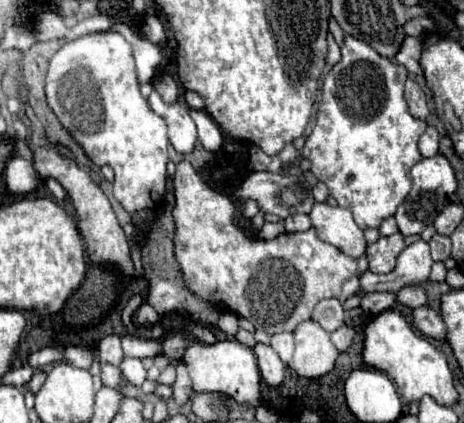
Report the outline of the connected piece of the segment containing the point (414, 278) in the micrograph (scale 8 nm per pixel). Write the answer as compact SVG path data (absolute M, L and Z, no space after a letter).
M419 239L419 241L415 241L409 247L405 247L399 253L397 265L395 265L395 269L391 273L377 275L377 273L365 271L359 277L361 293L353 295L343 305L345 305L345 309L359 307L363 293L371 293L371 291L391 291L391 293L397 293L405 285L421 285L421 283L425 283L429 279L431 265L433 265L433 259L429 255L429 243Z

